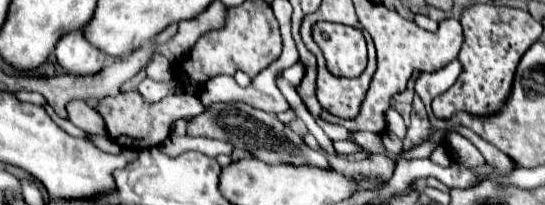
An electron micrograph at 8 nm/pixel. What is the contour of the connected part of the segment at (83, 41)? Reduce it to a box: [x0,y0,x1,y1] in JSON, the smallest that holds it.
[55,30,105,74]

